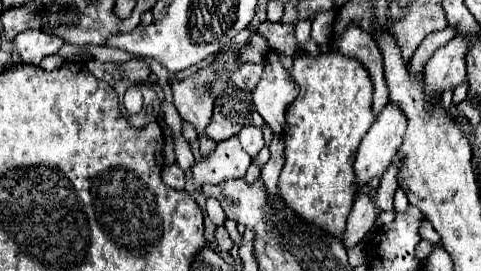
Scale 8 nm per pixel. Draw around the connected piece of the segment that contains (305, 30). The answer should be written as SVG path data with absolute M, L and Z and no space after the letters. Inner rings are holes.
M301 20L297 26L295 26L295 38L297 38L297 52L305 52L303 50L303 44L311 38L311 20Z

